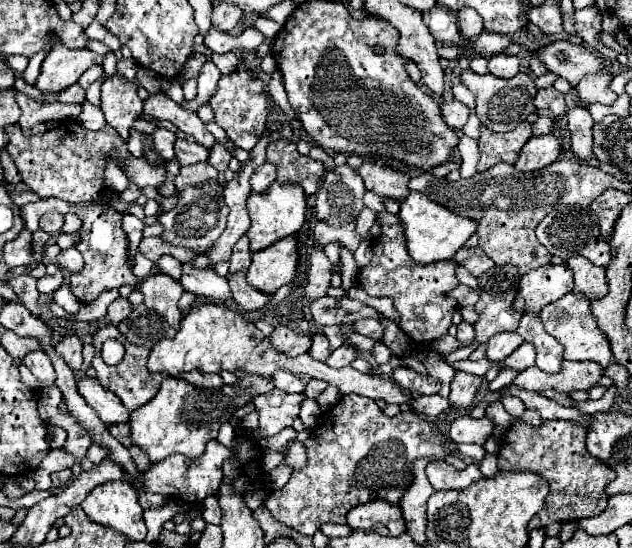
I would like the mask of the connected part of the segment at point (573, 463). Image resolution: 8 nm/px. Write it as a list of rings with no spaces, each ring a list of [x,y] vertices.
[[[543,420],[541,426],[515,422],[503,436],[499,450],[499,472],[529,470],[549,482],[545,506],[529,522],[529,530],[545,528],[553,522],[577,522],[581,518],[597,516],[607,508],[605,486],[615,478],[615,472],[593,458],[585,448],[587,430],[569,420]]]

